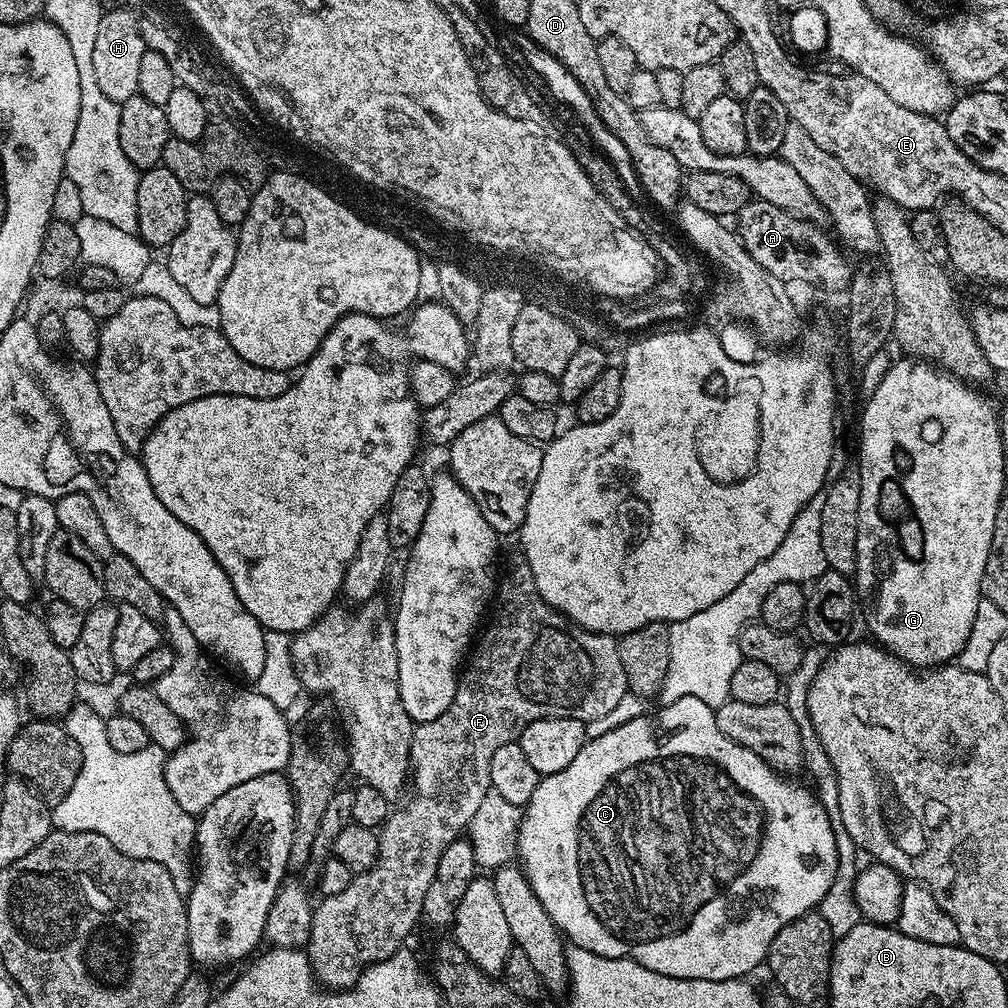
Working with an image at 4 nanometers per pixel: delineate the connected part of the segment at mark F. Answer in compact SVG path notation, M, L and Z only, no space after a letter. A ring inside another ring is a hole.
M516 558L516 561L509 566L508 573L505 576L503 573L499 577L498 587L494 592L494 607L491 609L490 619L487 621L487 624L483 631L479 633L478 639L475 641L474 647L467 657L466 667L461 671L460 679L456 681L454 702L450 702L450 706L446 706L446 710L442 710L442 714L438 714L438 718L434 718L425 724L415 725L412 729L412 745L408 755L412 800L406 801L401 808L393 807L389 811L388 819L380 825L378 829L380 857L376 859L376 864L370 870L355 873L350 886L346 886L346 890L342 890L342 894L323 897L315 905L306 951L308 953L308 961L312 963L312 973L316 975L316 979L320 981L321 985L329 990L352 987L353 984L358 982L358 978L369 964L382 962L405 947L404 939L415 930L416 923L418 925L421 923L424 915L426 890L430 890L430 882L434 882L434 870L438 870L438 858L442 858L442 850L446 850L446 846L450 846L450 842L457 840L461 833L469 827L471 819L474 818L474 814L478 811L478 806L482 803L482 798L485 797L486 792L490 789L488 782L490 758L494 758L495 752L501 746L513 743L519 737L522 729L530 722L538 722L542 718L574 718L575 720L585 722L594 718L602 718L602 714L608 713L609 710L614 710L614 706L618 706L618 702L622 702L622 698L629 695L626 670L622 670L622 654L620 653L617 637L580 628L574 621L557 612L554 606L546 603L542 598L542 594L538 594L538 586L534 582L534 574L523 558Z

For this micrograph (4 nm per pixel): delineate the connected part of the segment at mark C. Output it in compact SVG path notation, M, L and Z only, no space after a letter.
M693 696L678 698L678 702L670 702L657 707L657 709L657 712L649 711L647 714L634 718L630 722L626 722L598 738L588 740L582 746L582 750L578 750L578 758L574 758L574 762L570 762L570 766L566 766L566 770L558 770L558 774L550 774L541 779L540 785L536 787L534 794L530 798L530 802L523 805L522 808L523 816L520 820L519 832L516 834L518 864L519 867L524 869L524 876L530 882L534 894L538 894L538 902L542 902L546 914L550 914L550 918L556 923L556 927L560 929L561 933L569 941L572 939L571 943L575 947L582 950L590 950L590 954L598 954L602 958L633 960L642 966L646 966L646 970L654 970L658 974L666 974L670 978L682 978L683 980L738 980L747 977L749 975L747 972L754 971L759 964L761 967L767 961L770 942L774 942L774 934L778 934L778 930L782 930L782 926L794 922L794 918L811 912L820 905L823 895L826 894L831 883L834 882L836 867L842 859L842 852L836 849L838 837L834 835L830 826L830 818L827 817L826 810L823 809L817 797L807 787L804 789L799 788L796 784L787 784L784 781L787 779L781 773L775 772L766 762L762 762L762 758L758 758L758 754L754 754L754 750L746 750L746 746L742 746L738 742L731 740L730 737L724 736L722 730L718 730L714 709L706 706L706 702L702 702L702 698L694 698Z

